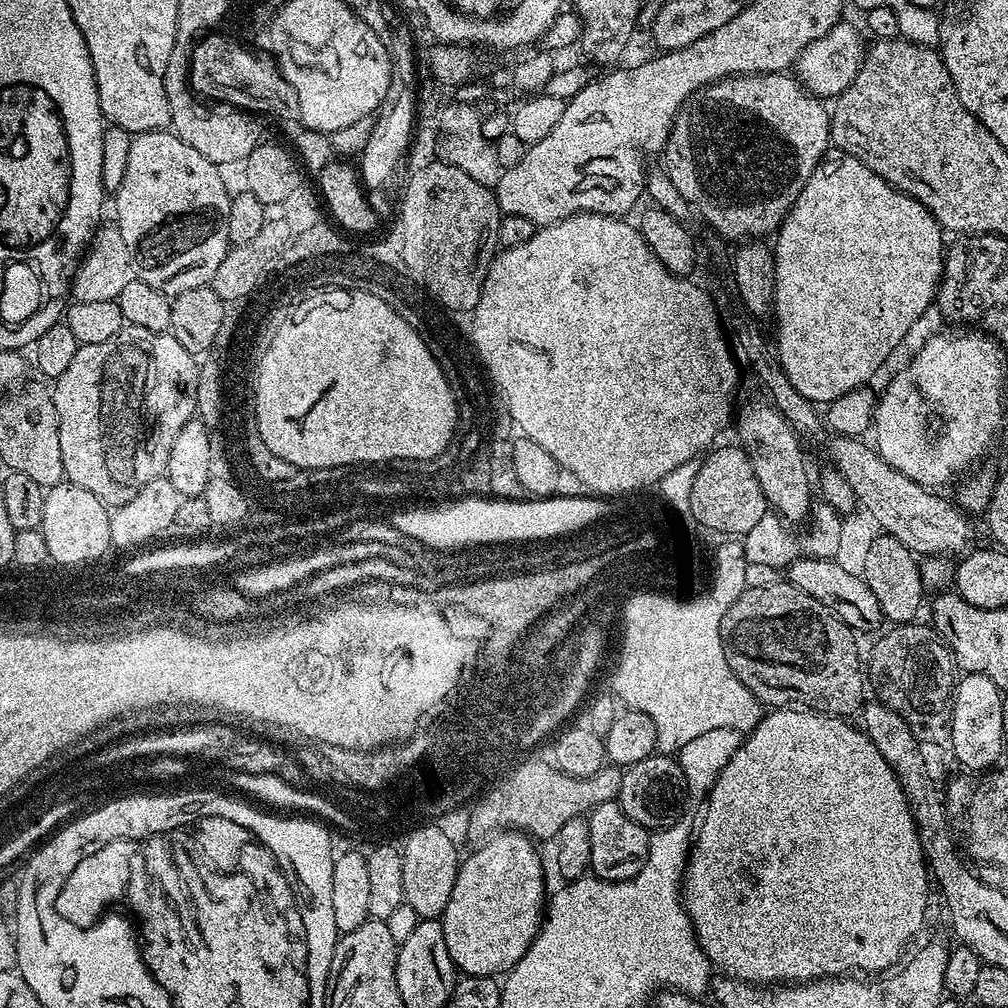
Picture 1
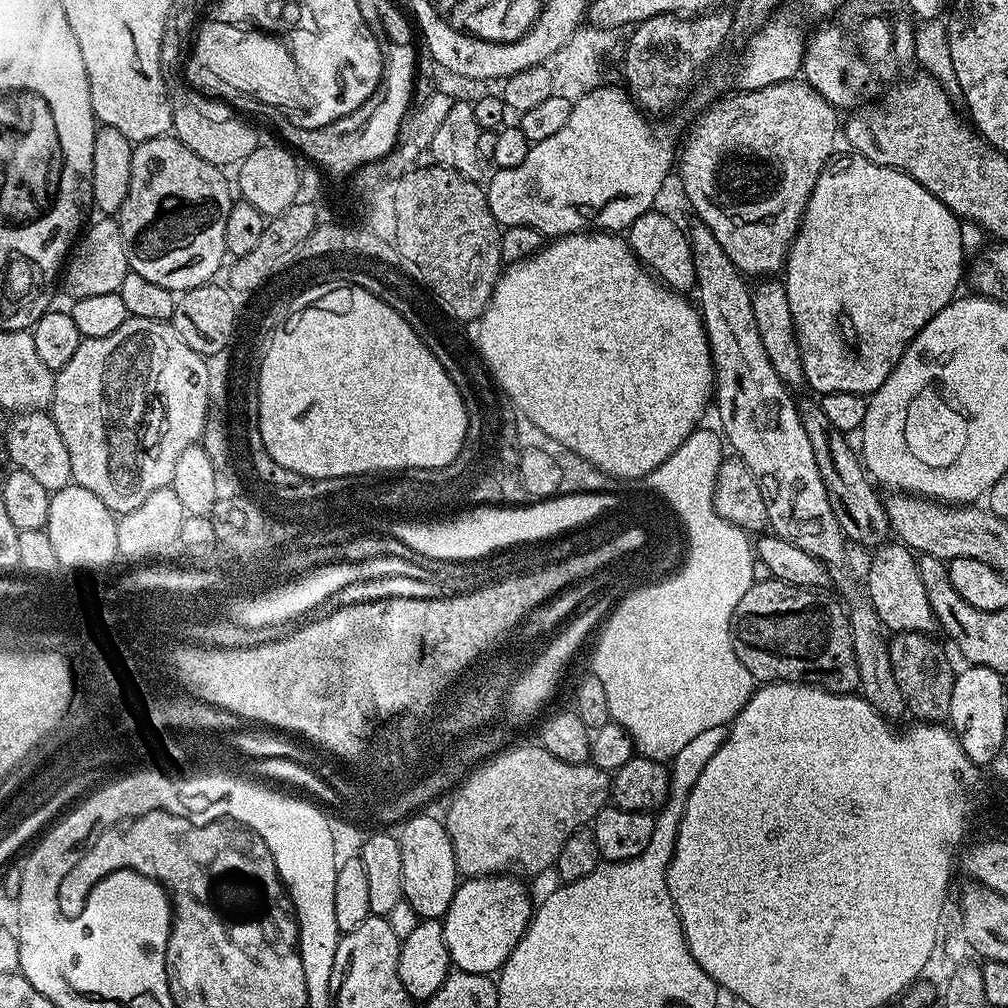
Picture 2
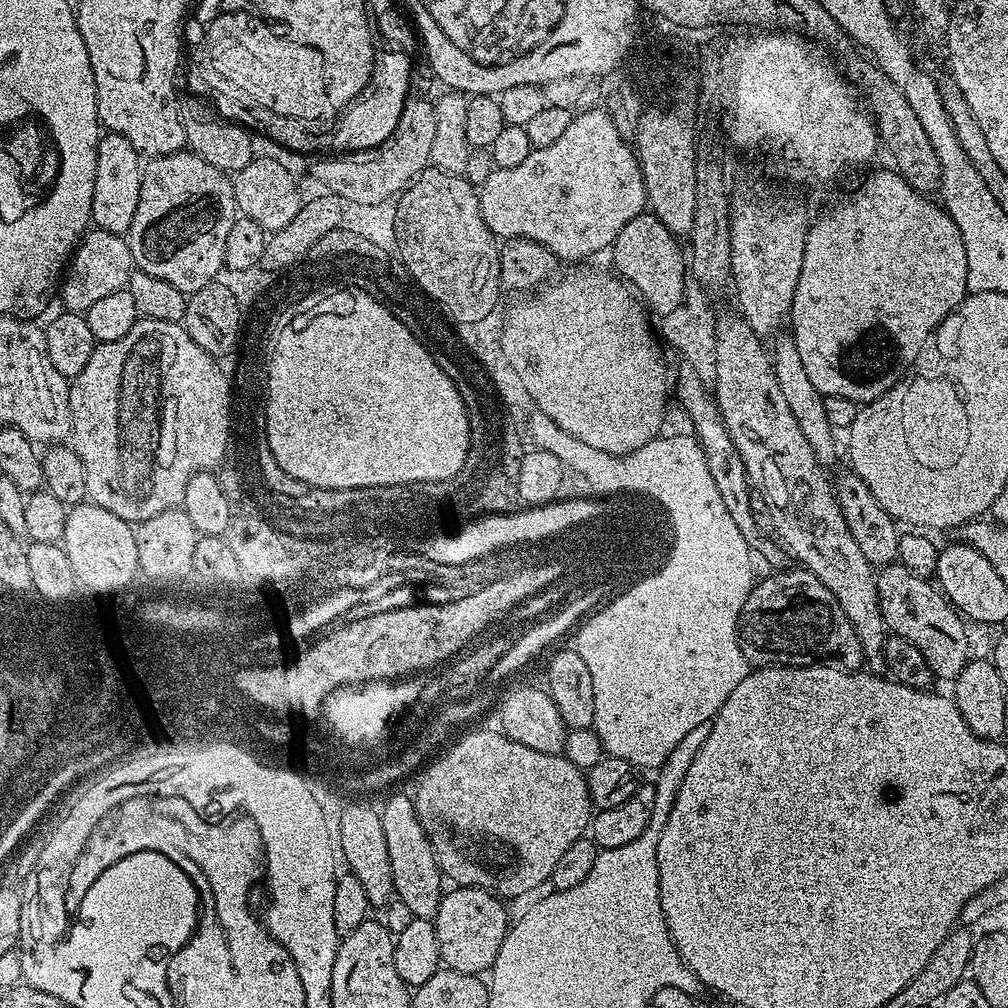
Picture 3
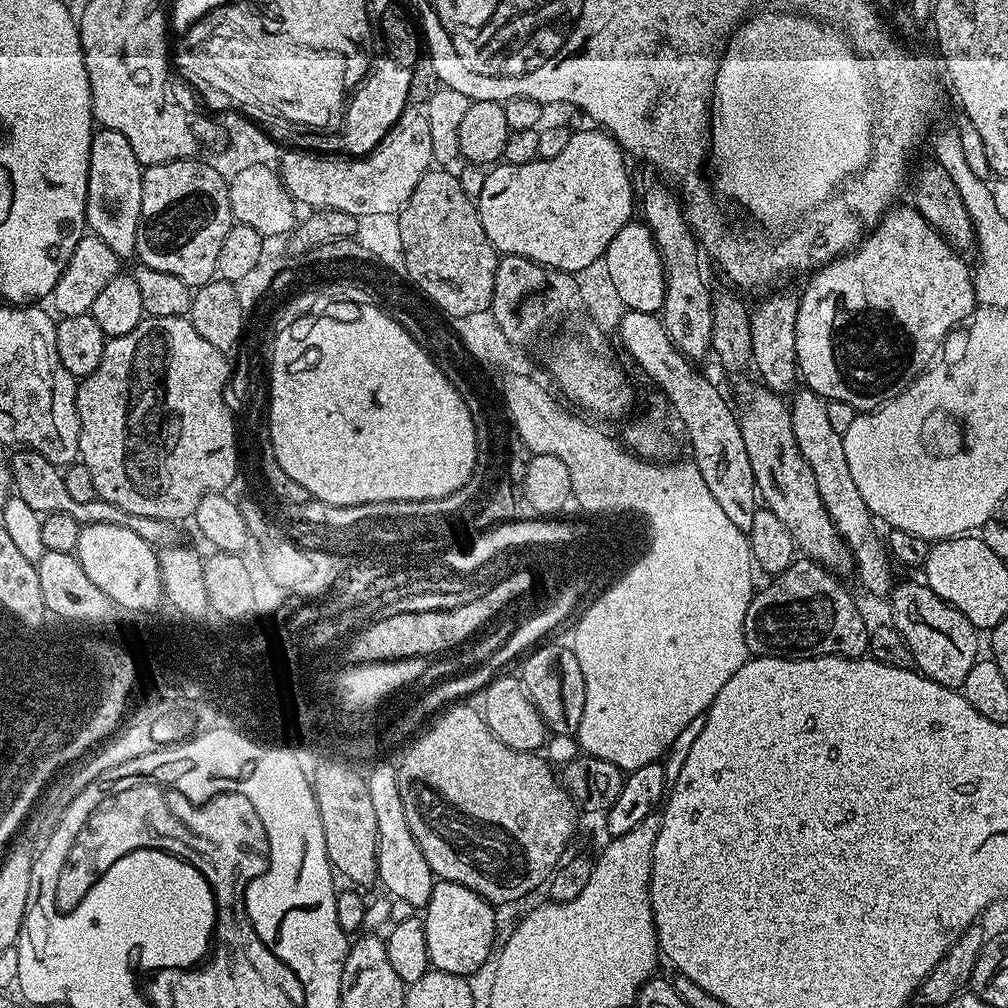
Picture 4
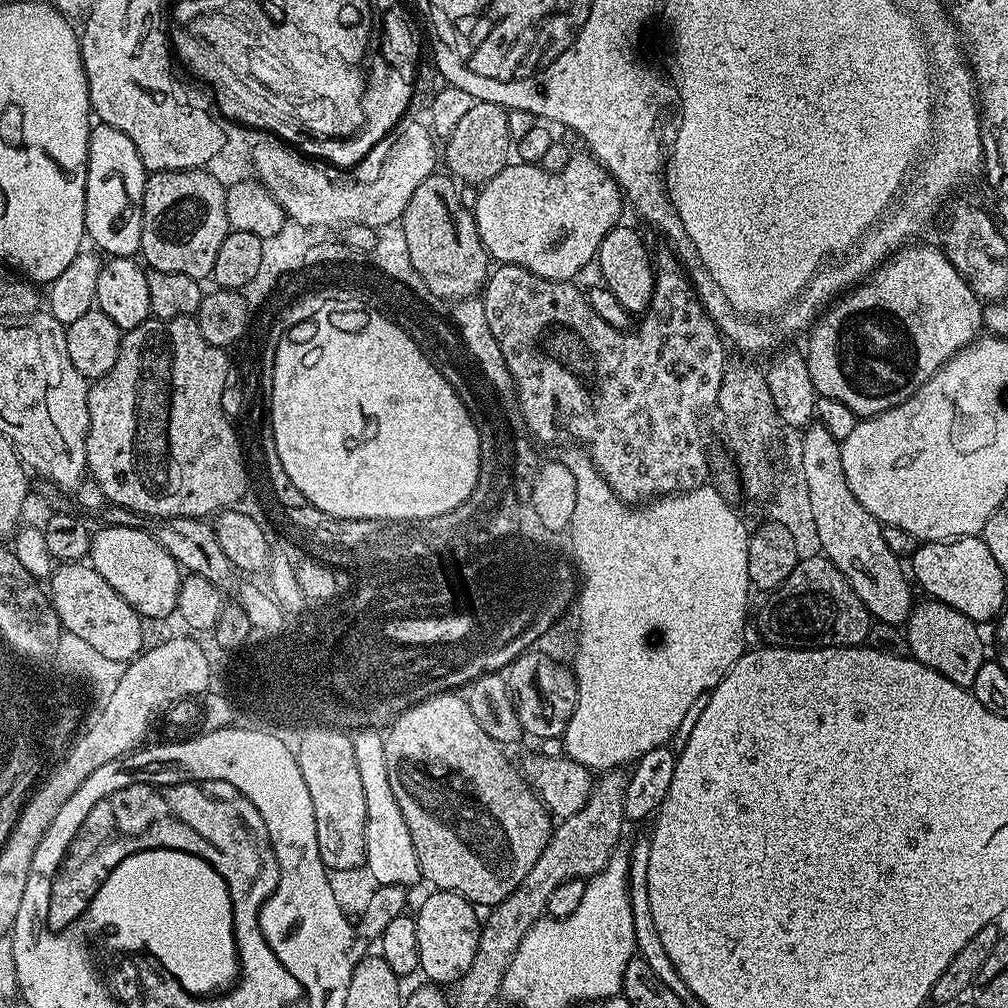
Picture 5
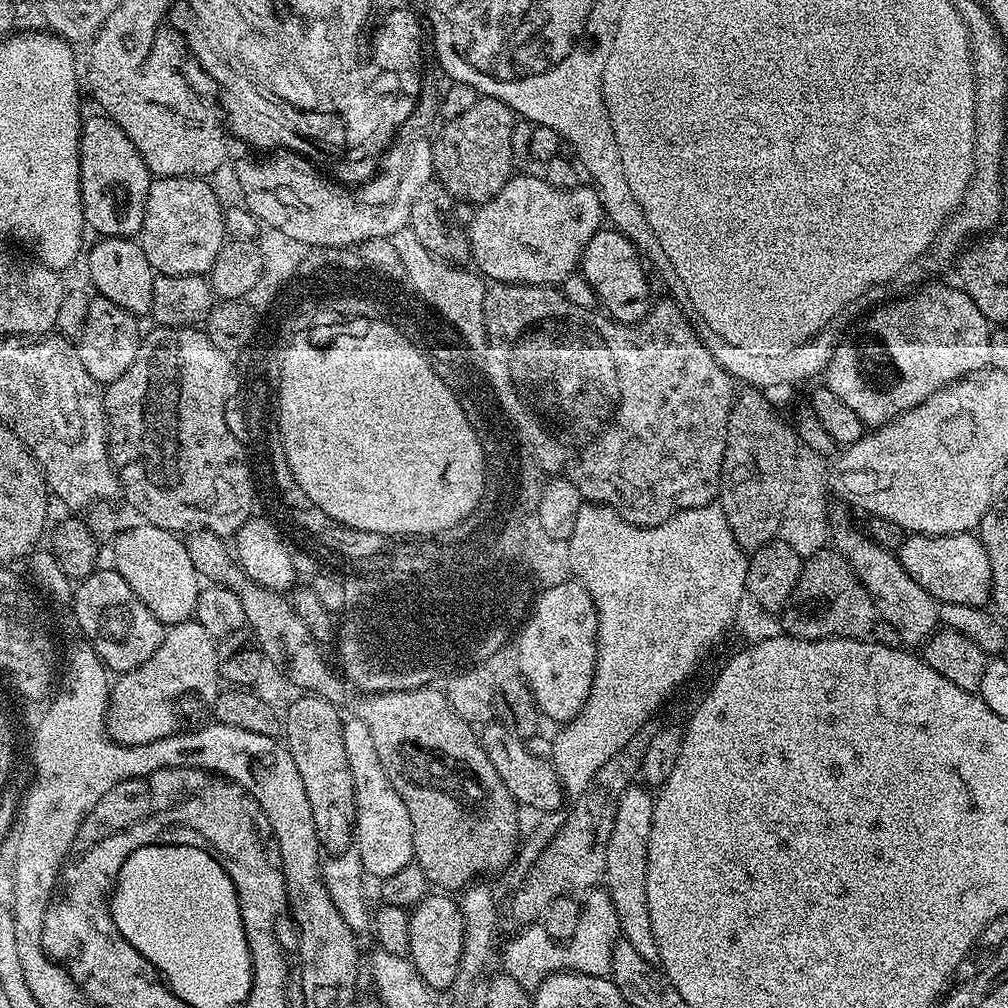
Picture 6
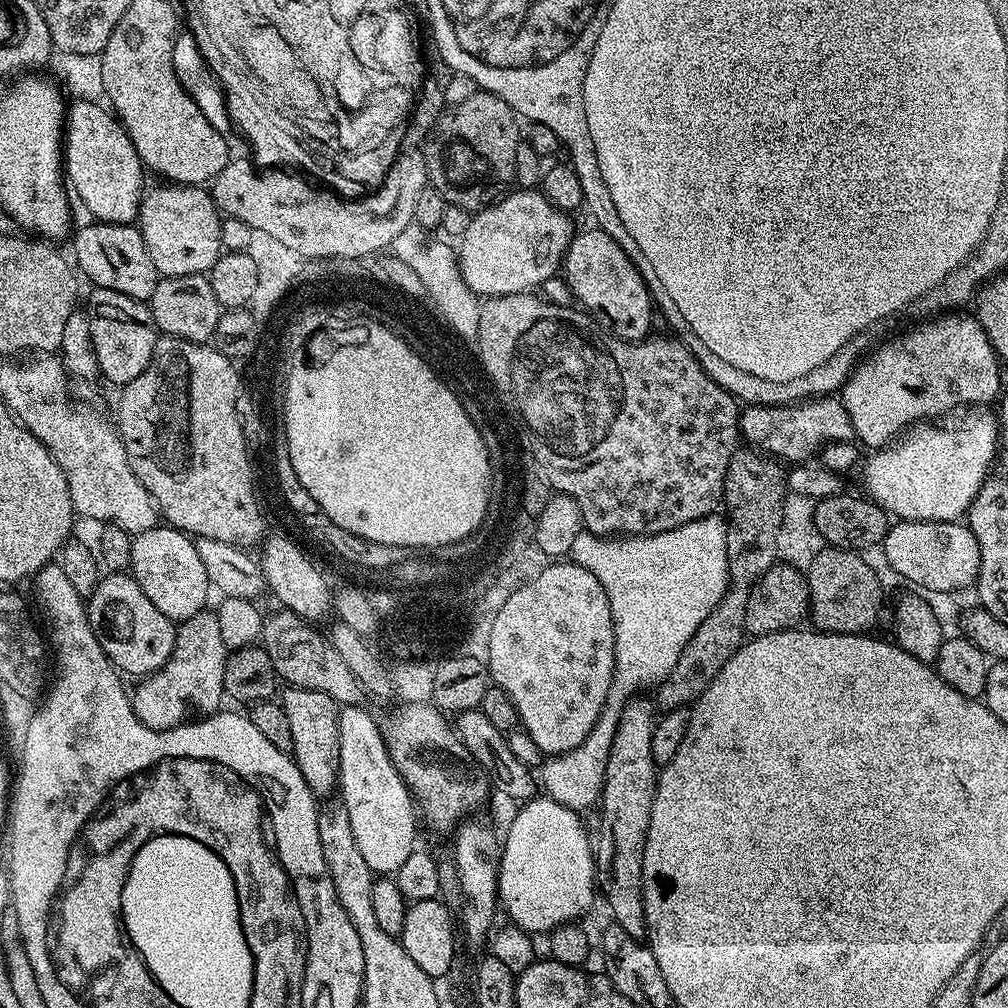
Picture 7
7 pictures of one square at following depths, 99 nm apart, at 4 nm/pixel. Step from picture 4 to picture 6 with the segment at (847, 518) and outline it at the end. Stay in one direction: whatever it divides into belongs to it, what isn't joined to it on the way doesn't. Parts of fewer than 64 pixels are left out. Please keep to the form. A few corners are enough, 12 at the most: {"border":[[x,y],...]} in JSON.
{"border":[[833,523],[830,544],[905,645],[923,645],[940,604],[867,531]]}

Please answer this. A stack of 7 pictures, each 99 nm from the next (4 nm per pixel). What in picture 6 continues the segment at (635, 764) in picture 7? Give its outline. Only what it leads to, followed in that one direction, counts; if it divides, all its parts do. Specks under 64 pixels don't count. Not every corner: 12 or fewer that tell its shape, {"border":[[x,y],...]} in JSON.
{"border":[[628,787],[603,887],[622,939],[659,965],[646,902],[654,796]]}

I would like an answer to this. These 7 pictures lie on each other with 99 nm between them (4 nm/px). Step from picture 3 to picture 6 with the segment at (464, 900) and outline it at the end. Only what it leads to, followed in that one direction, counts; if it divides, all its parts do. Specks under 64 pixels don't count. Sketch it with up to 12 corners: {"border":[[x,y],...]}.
{"border":[[448,894],[410,912],[408,956],[429,990],[448,990],[463,916]]}

